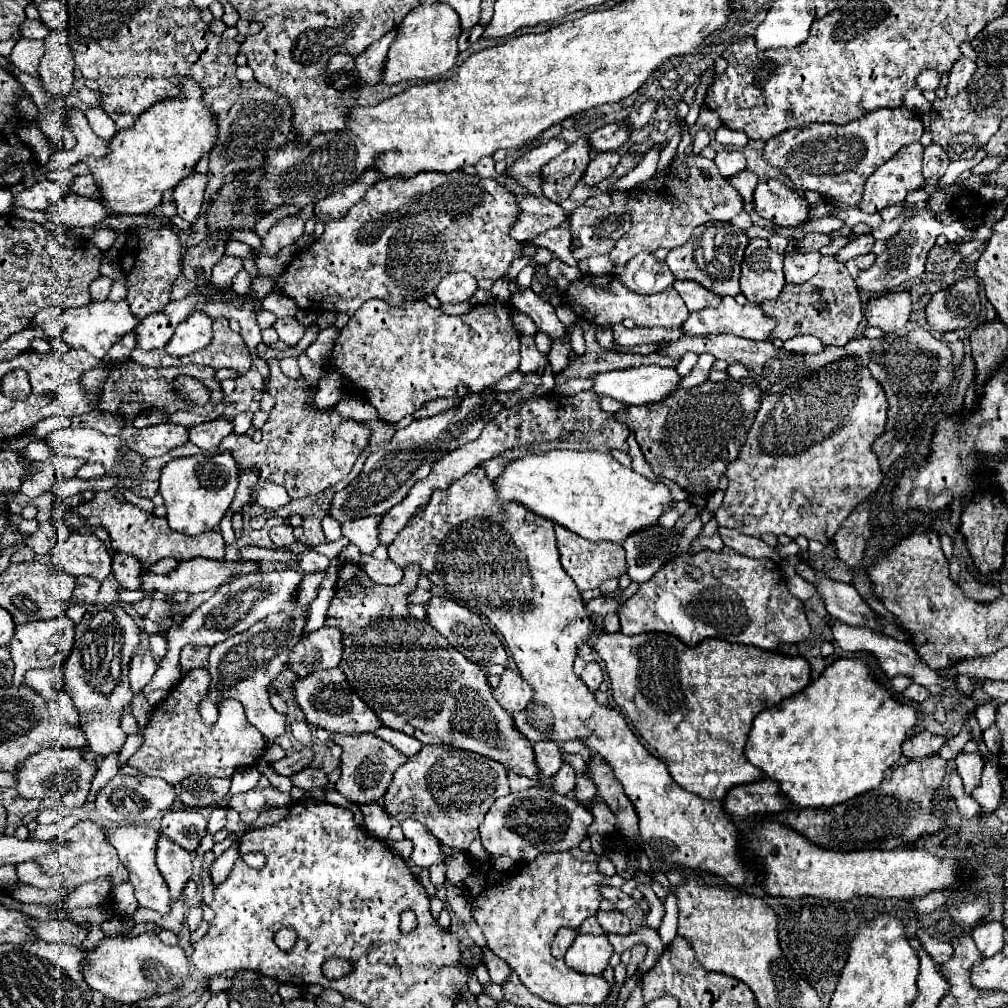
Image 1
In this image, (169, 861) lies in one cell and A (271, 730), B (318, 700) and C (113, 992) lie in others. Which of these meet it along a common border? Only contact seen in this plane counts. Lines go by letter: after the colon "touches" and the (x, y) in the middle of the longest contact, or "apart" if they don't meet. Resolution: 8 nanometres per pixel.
A: apart
B: apart
C: apart

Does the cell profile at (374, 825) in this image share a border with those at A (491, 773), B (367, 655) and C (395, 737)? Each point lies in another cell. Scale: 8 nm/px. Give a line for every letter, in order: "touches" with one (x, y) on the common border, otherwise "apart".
A: touches (386, 811)
B: apart
C: apart

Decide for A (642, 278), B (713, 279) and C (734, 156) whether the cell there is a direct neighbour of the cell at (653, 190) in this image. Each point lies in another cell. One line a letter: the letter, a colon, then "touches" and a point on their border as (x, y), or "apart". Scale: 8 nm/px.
A: touches (632, 258)
B: touches (695, 228)
C: touches (718, 171)

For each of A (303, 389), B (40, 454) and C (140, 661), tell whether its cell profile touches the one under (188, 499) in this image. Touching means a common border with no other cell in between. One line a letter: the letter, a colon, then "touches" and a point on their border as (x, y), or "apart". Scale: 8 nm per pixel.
A: touches (232, 458)
B: apart
C: apart

